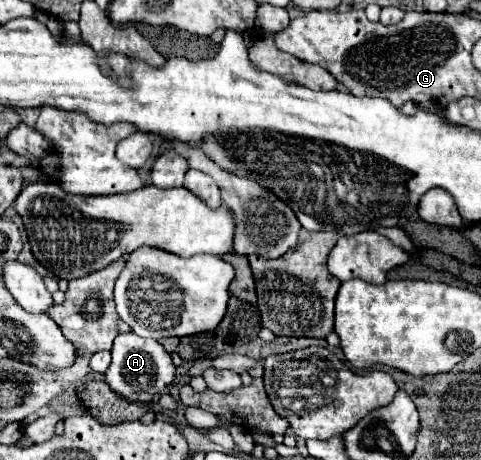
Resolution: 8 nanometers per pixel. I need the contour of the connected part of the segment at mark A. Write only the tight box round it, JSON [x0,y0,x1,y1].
[105,332,175,402]

